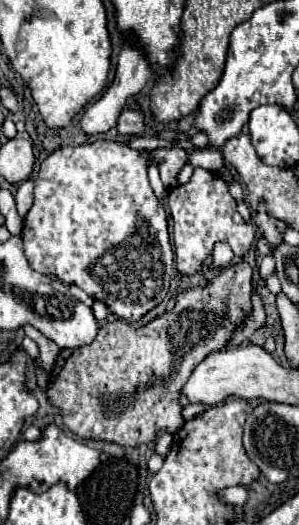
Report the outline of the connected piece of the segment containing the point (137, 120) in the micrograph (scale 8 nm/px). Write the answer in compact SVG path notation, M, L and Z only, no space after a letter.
M132 107L118 117L118 131L126 137L138 137L144 133L144 115L138 111L138 107Z

